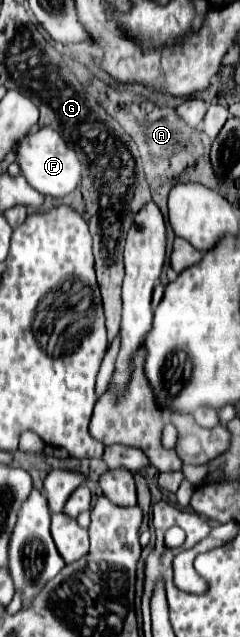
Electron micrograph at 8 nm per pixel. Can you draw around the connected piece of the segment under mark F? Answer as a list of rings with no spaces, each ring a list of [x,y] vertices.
[[[42,127],[36,133],[24,135],[24,139],[20,139],[20,143],[16,147],[16,159],[18,159],[20,171],[26,177],[26,181],[42,195],[60,199],[60,197],[66,197],[70,191],[74,191],[76,185],[80,183],[82,165],[74,153],[74,149],[70,149],[66,145],[66,141],[62,139],[62,135],[58,135],[50,127]]]

